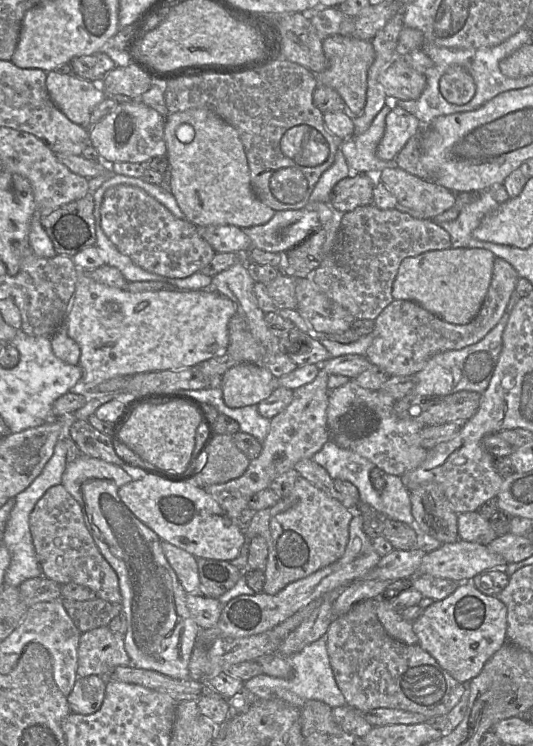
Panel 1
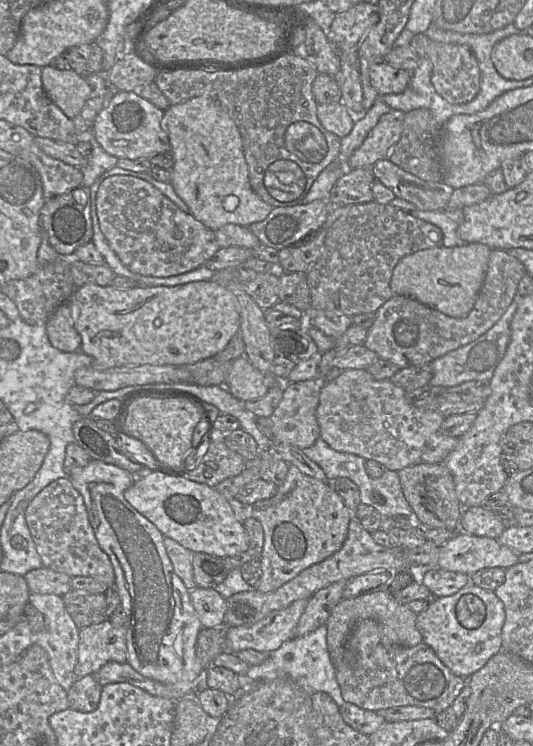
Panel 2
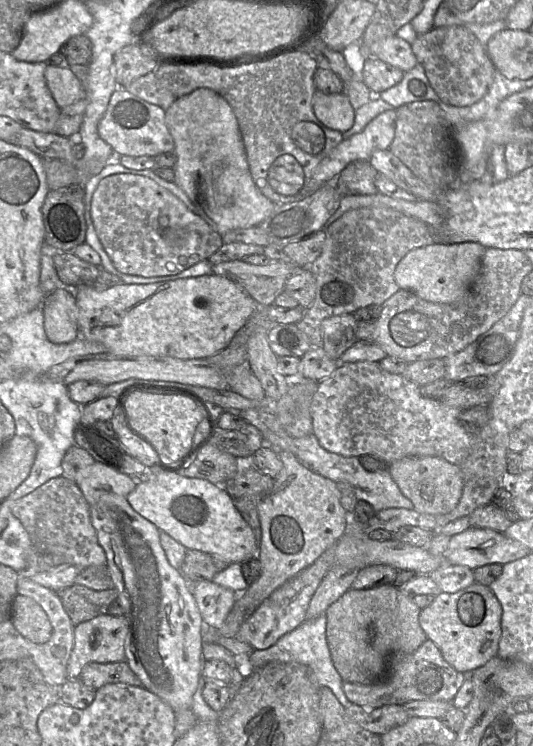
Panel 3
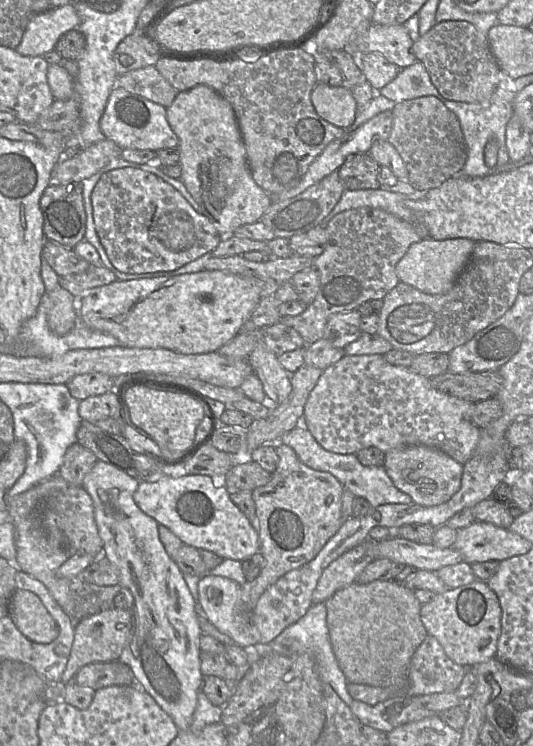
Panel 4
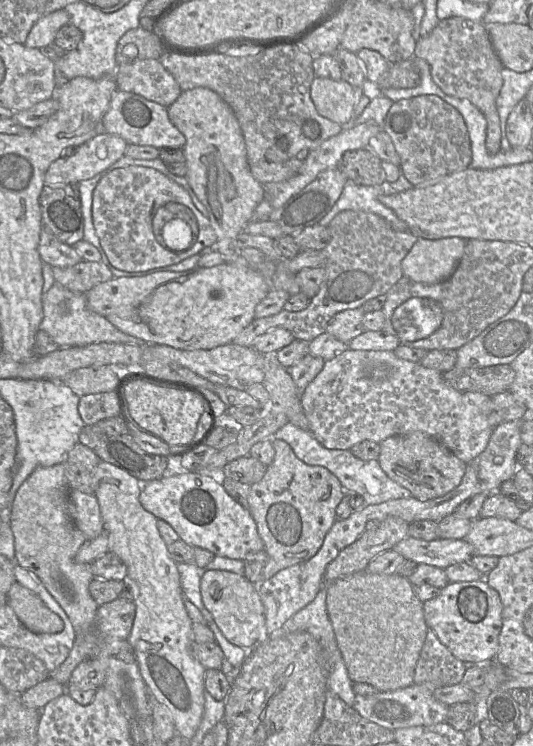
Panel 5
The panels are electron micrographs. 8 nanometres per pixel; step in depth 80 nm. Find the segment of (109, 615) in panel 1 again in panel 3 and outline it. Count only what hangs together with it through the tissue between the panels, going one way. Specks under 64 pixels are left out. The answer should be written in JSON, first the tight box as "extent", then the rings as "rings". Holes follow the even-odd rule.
{"extent":[58,584,118,626],"rings":[[[73,584],[58,594],[74,626],[108,613],[110,605],[118,598],[115,587],[96,591],[78,584]]]}

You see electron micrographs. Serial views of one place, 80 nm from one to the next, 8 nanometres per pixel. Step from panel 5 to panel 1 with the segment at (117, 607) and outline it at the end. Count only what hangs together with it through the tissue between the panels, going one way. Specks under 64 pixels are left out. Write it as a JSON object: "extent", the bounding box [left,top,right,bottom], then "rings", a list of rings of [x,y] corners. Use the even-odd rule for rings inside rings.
{"extent":[77,626,129,678],"rings":[[[108,626],[81,633],[77,677],[97,675],[107,678],[115,668],[129,664],[124,636],[112,632]]]}

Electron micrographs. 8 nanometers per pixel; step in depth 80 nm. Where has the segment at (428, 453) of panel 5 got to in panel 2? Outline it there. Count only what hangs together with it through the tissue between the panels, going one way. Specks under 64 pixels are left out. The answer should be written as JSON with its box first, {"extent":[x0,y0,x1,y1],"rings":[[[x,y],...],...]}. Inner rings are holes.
{"extent":[398,463,464,530],"rings":[[[423,463],[398,471],[403,494],[411,506],[415,522],[425,529],[445,528],[459,530],[459,521],[464,508],[461,506],[453,476],[444,463]]]}

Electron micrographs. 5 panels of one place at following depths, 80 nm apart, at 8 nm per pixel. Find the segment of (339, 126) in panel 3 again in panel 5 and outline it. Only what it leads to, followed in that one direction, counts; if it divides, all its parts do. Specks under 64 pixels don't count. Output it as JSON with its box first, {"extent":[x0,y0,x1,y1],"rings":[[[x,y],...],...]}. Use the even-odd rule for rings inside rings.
{"extent":[311,77,357,125],"rings":[[[315,77],[311,84],[311,99],[321,116],[343,125],[353,116],[357,90],[343,79]]]}

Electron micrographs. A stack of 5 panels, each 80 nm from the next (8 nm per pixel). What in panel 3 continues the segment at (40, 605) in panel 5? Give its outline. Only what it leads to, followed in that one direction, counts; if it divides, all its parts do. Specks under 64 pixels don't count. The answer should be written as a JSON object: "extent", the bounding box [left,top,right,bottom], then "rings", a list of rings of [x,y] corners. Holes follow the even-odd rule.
{"extent":[11,594,53,644],"rings":[[[17,594],[12,602],[11,620],[16,630],[27,640],[44,644],[53,628],[43,608],[32,598]]]}

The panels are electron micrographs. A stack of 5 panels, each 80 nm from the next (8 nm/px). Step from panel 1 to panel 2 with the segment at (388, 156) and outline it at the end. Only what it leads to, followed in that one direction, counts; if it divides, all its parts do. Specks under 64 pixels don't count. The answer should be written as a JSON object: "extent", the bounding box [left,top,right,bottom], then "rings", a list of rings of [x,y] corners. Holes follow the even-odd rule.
{"extent":[348,109,405,169],"rings":[[[392,109],[382,115],[362,145],[348,159],[348,166],[352,169],[371,168],[377,161],[387,158],[401,138],[405,114],[403,111]]]}

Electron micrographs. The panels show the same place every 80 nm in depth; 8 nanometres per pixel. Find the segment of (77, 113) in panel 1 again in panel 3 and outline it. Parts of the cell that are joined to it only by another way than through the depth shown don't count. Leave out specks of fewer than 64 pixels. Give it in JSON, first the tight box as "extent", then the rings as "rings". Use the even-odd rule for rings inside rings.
{"extent":[46,65,85,109],"rings":[[[47,65],[46,84],[57,106],[62,109],[85,97],[85,88],[69,68]]]}

